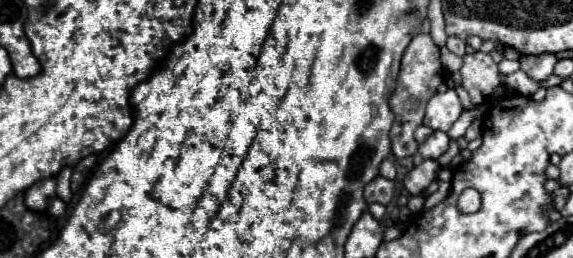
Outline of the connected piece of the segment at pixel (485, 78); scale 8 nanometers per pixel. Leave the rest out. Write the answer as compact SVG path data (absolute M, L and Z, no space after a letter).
M482 51L464 55L460 75L462 75L462 87L470 93L470 99L476 105L486 103L490 99L490 93L500 85L498 65L492 61L488 53Z

